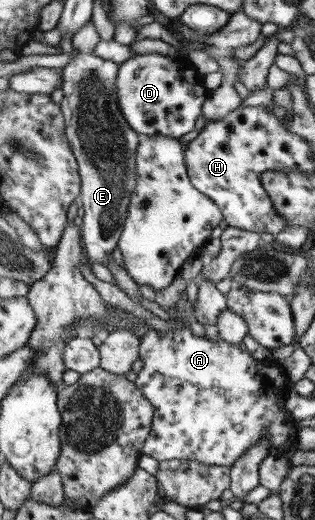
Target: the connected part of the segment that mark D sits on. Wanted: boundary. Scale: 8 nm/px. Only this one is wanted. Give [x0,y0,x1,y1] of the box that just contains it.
[117,55,211,138]

